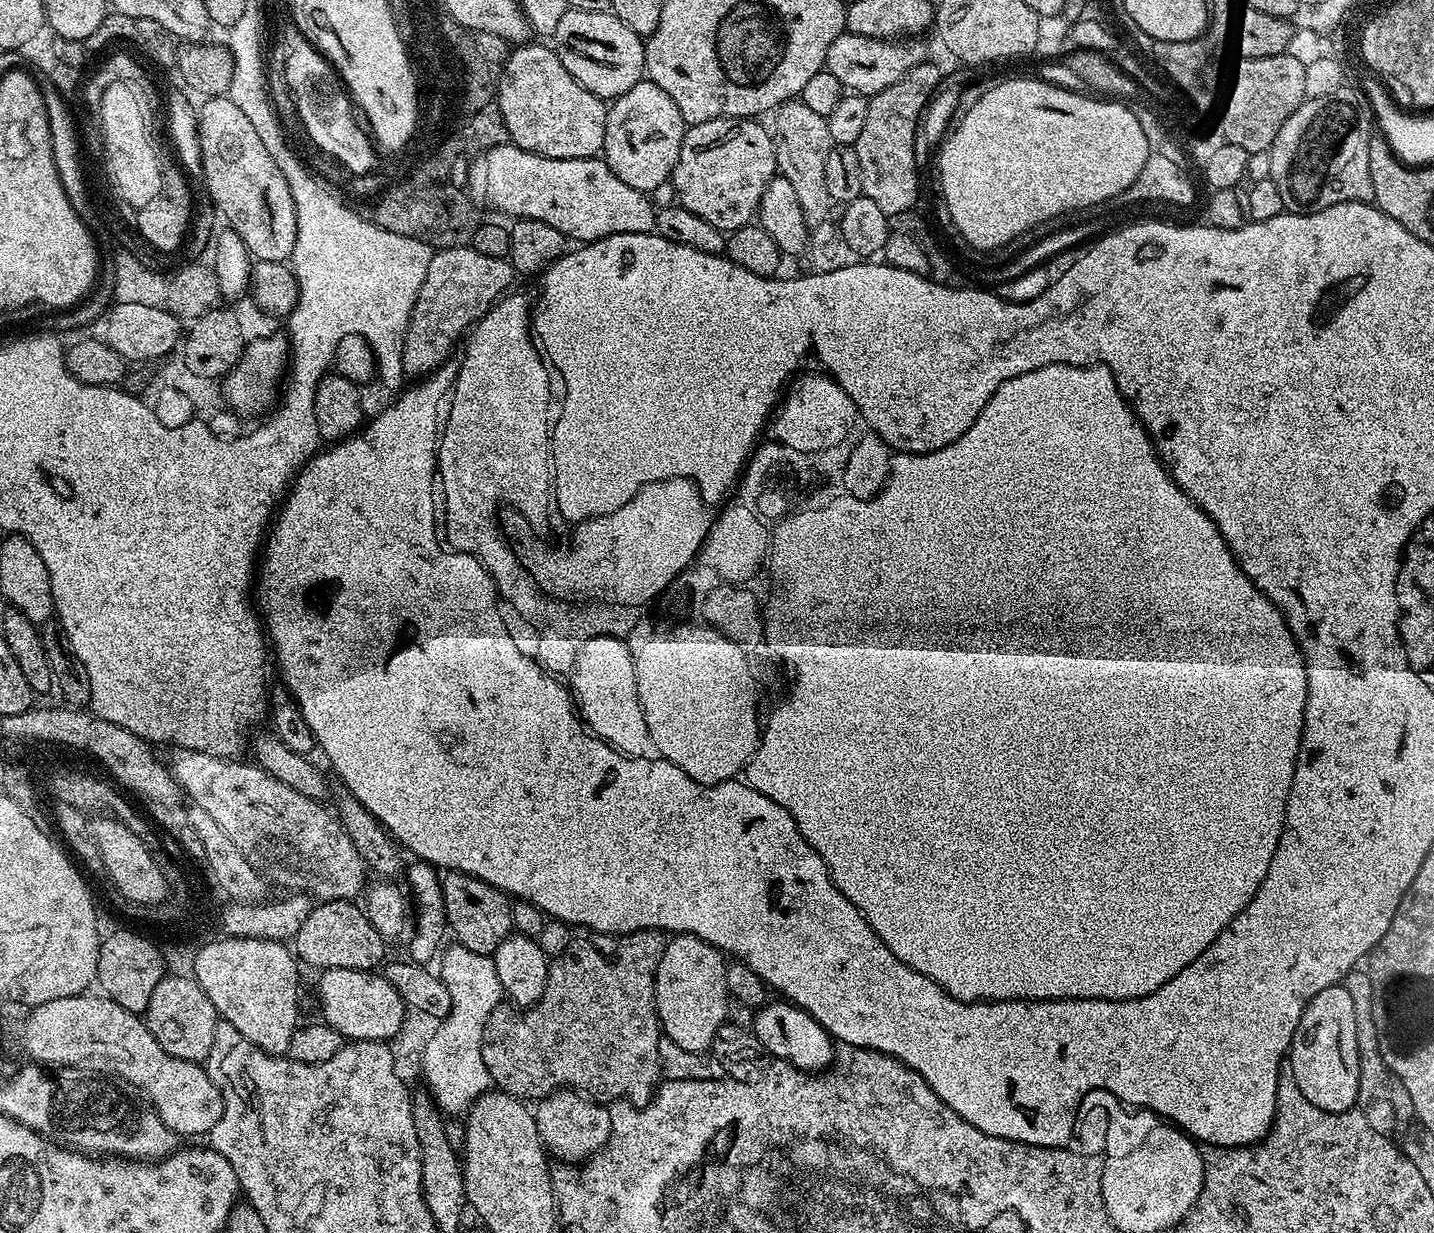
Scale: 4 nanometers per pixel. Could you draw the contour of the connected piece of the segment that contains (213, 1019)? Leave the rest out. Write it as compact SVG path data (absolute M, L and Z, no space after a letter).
M166 974L162 982L158 982L150 997L150 1006L142 1014L142 1019L148 1025L150 1034L158 1038L158 1046L162 1046L166 1054L183 1060L207 1061L210 1046L214 1046L214 1030L218 1017L210 998L206 998L192 976L176 977Z

